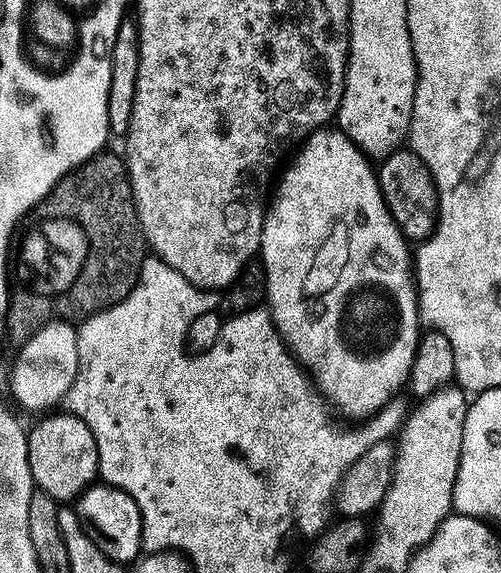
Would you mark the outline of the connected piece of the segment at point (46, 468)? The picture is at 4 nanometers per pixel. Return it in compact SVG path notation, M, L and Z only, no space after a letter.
M59 414L40 419L43 421L35 429L30 429L27 437L29 464L33 470L36 489L49 495L60 505L67 506L78 501L100 479L99 447L93 430L89 430L89 426L81 422L81 418L70 414L55 415Z

